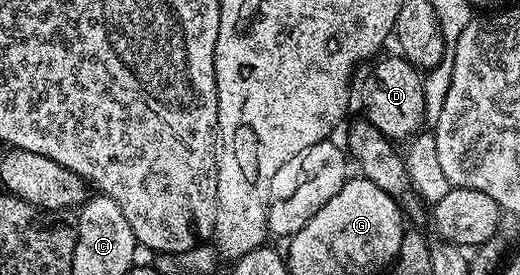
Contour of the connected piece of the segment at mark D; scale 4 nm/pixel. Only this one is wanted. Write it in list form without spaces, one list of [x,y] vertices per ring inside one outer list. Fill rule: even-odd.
[[[401,55],[387,57],[384,61],[376,60],[370,66],[371,74],[367,77],[367,86],[363,89],[363,109],[366,120],[371,122],[377,131],[381,131],[392,142],[406,142],[415,137],[424,128],[426,119],[425,95],[420,70]]]

